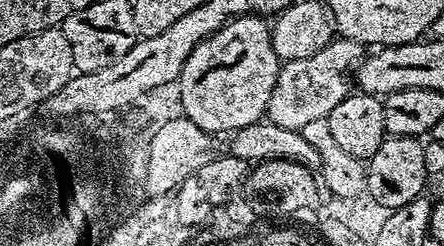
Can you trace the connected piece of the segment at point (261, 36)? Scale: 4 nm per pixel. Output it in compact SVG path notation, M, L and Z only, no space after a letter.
M240 16L231 20L189 54L177 81L182 115L208 134L230 134L256 124L264 119L280 65L266 19Z

